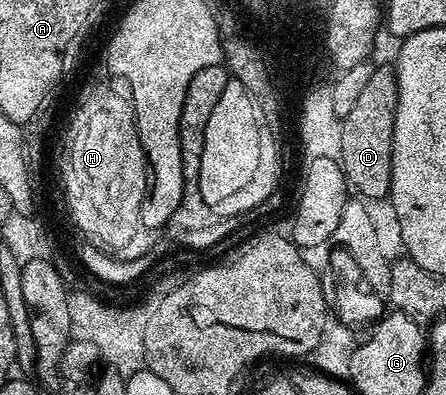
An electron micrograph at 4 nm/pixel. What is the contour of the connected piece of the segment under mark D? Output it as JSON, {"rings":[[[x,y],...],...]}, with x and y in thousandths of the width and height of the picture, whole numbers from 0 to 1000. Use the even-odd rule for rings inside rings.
{"rings":[[[857,170],[818,213],[789,281],[765,299],[762,415],[776,466],[805,501],[863,501],[879,453],[879,382],[883,380],[883,304],[892,258],[892,200],[881,172]]]}

